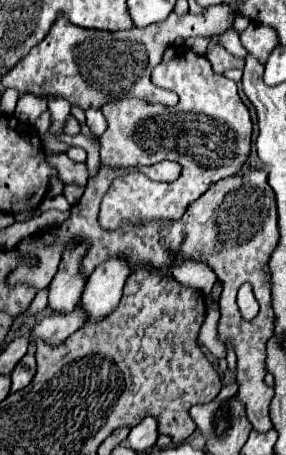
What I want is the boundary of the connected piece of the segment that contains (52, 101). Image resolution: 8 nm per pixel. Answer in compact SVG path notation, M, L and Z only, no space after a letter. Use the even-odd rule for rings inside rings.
M48 97L48 111L52 113L50 133L62 133L62 127L70 117L70 103L62 101L62 97Z

